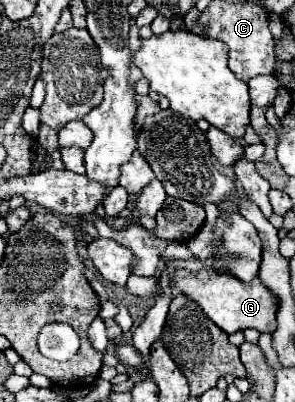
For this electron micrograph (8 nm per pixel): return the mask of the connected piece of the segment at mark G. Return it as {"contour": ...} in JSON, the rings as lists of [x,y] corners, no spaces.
{"contour":[[[204,268],[196,274],[188,272],[188,270],[176,270],[172,274],[170,284],[180,294],[184,294],[192,302],[196,302],[204,310],[204,314],[226,334],[234,334],[234,332],[246,330],[246,328],[254,328],[258,332],[274,332],[274,328],[276,328],[274,296],[270,296],[270,292],[266,292],[266,288],[262,288],[262,284],[258,284],[258,278],[254,280],[254,284],[238,284],[238,280],[234,280],[234,276],[214,276],[214,272]]]}

